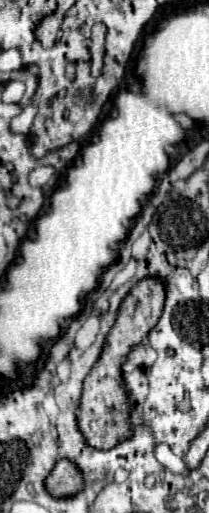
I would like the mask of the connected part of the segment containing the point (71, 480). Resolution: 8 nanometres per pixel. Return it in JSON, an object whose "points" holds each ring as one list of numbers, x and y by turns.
{"points":[[60,459,56,467,52,469,50,477,46,479,46,489,50,489,52,495,56,497,66,497,74,495,82,487,82,475,70,461]]}

